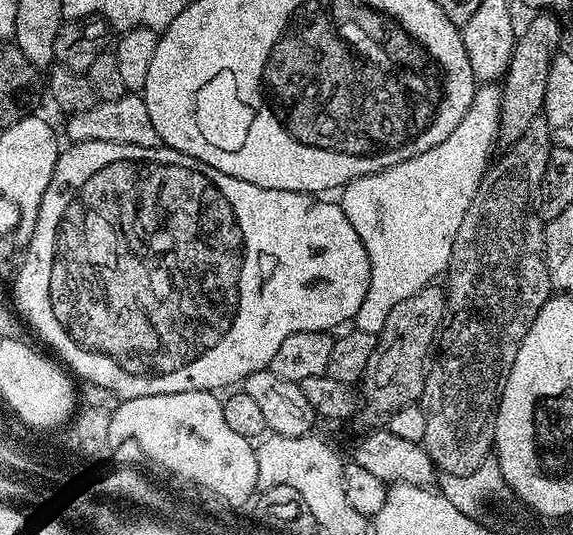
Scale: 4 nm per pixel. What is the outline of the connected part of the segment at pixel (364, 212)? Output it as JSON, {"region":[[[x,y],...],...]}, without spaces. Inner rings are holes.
{"region":[[[481,83],[462,122],[458,122],[458,126],[454,126],[452,133],[438,142],[438,146],[430,146],[426,154],[414,154],[414,158],[406,158],[406,162],[398,162],[351,180],[339,193],[340,209],[346,218],[350,218],[350,226],[358,230],[358,238],[362,238],[362,246],[366,246],[366,254],[370,258],[370,286],[366,290],[366,298],[362,298],[362,306],[358,306],[355,331],[379,334],[390,310],[394,310],[398,302],[429,287],[435,281],[432,279],[447,269],[458,226],[462,226],[462,218],[466,218],[466,210],[470,210],[470,202],[497,151],[496,144],[500,140],[500,91],[495,83]]]}

